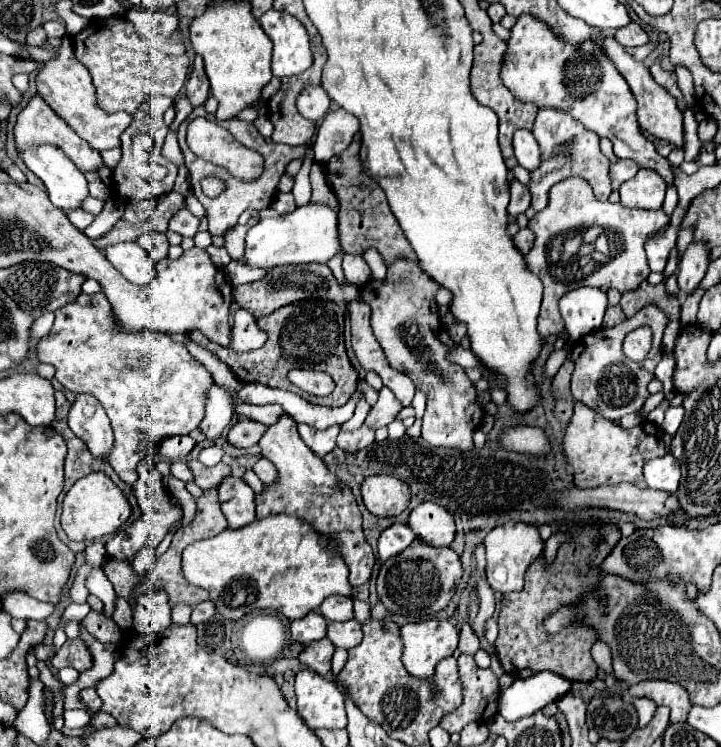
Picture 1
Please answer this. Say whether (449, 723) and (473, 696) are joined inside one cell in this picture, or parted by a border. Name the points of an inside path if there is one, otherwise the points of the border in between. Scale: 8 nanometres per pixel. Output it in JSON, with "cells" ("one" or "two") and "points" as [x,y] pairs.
{"cells":"one","points":[[465,715]]}

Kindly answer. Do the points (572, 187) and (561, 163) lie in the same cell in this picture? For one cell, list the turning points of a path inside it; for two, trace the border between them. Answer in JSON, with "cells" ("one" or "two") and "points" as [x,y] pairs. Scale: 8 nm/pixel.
{"cells":"two","points":[[537,213],[542,212],[546,208],[548,193],[557,182],[575,176],[584,178],[591,185],[595,196],[599,200],[608,201]]}

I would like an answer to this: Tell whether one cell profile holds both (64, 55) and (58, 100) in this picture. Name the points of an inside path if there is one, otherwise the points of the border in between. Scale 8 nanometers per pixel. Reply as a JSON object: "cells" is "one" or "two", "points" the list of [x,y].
{"cells":"one","points":[[56,87]]}

